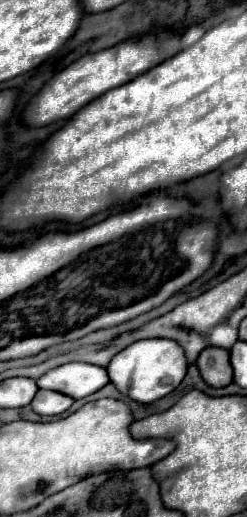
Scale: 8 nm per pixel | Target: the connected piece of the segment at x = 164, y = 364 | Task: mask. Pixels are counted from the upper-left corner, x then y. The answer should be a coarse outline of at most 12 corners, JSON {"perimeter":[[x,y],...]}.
{"perimeter":[[141,339],[107,365],[139,403],[171,393],[187,373],[173,339]]}

